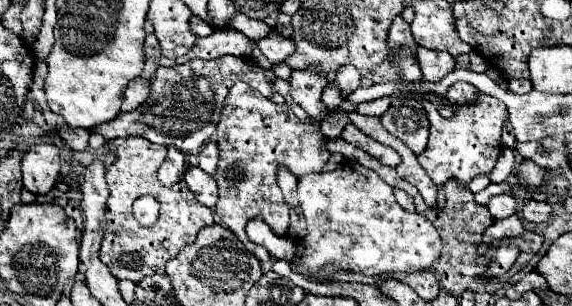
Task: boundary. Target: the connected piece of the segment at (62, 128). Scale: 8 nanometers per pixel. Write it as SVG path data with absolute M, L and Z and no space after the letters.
M63 123L63 125L59 125L59 135L65 141L65 145L73 151L85 151L89 147L87 145L87 139L89 139L87 129L71 129Z

